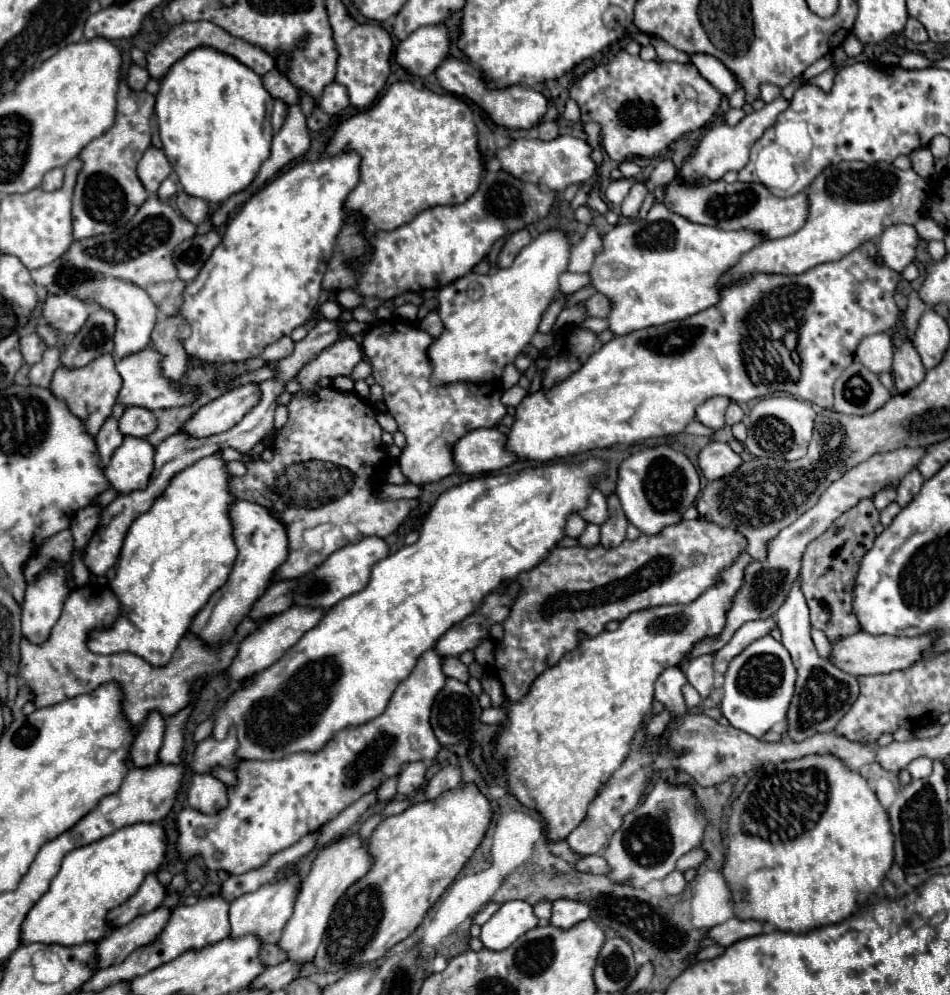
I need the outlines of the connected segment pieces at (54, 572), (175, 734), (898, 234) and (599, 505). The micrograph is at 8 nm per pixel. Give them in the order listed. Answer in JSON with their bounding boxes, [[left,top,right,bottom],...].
[[21,564,69,644],[159,708,191,764],[877,224,919,272],[579,490,609,526]]

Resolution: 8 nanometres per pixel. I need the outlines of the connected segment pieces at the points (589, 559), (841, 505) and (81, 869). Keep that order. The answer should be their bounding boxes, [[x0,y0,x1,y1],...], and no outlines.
[[495,518,747,702],[687,448,925,660],[21,822,165,946]]

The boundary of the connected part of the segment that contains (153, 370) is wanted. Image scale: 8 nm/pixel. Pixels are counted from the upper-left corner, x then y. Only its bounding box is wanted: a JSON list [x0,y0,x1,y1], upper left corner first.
[117,348,199,410]

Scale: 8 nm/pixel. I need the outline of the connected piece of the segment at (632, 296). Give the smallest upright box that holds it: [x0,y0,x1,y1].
[591,204,765,336]

